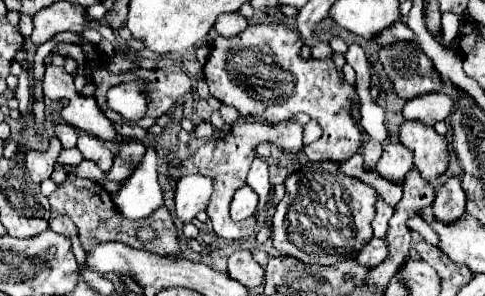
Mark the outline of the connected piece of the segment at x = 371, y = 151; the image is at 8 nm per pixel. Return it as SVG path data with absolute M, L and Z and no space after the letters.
M367 145L367 147L365 147L365 153L363 153L363 157L365 157L365 167L373 169L379 155L381 155L381 145Z

